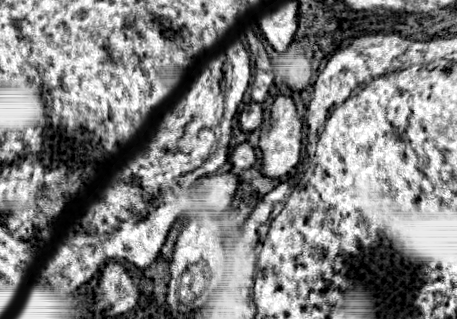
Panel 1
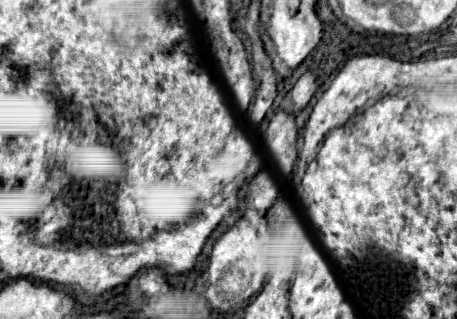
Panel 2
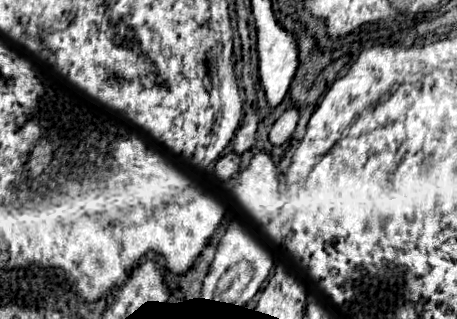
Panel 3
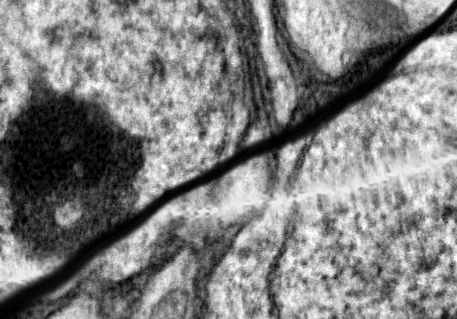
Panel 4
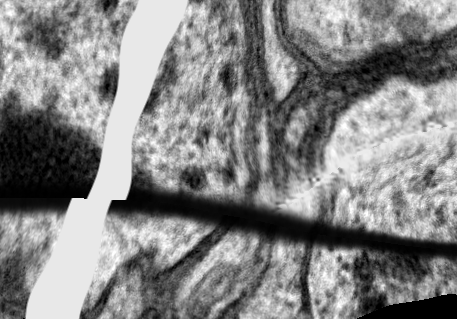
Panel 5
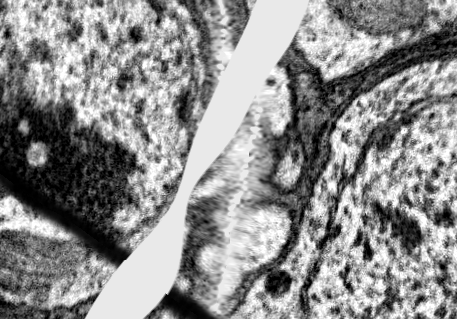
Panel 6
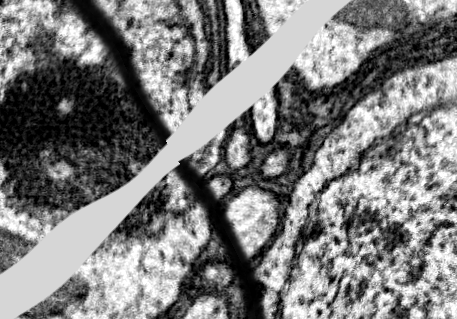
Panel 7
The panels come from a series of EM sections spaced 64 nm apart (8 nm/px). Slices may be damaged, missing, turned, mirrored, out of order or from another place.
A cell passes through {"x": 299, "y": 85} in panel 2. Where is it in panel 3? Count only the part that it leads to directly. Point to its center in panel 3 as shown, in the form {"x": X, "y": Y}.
{"x": 284, "y": 126}

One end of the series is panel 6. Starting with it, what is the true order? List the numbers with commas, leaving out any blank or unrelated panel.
6, 7, 4, 5, 3, 1, 2

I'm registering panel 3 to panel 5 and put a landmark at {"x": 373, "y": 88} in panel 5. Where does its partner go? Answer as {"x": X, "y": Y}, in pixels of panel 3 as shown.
{"x": 349, "y": 71}

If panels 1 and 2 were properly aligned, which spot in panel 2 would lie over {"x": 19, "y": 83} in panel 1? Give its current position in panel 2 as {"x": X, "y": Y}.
{"x": 29, "y": 61}

